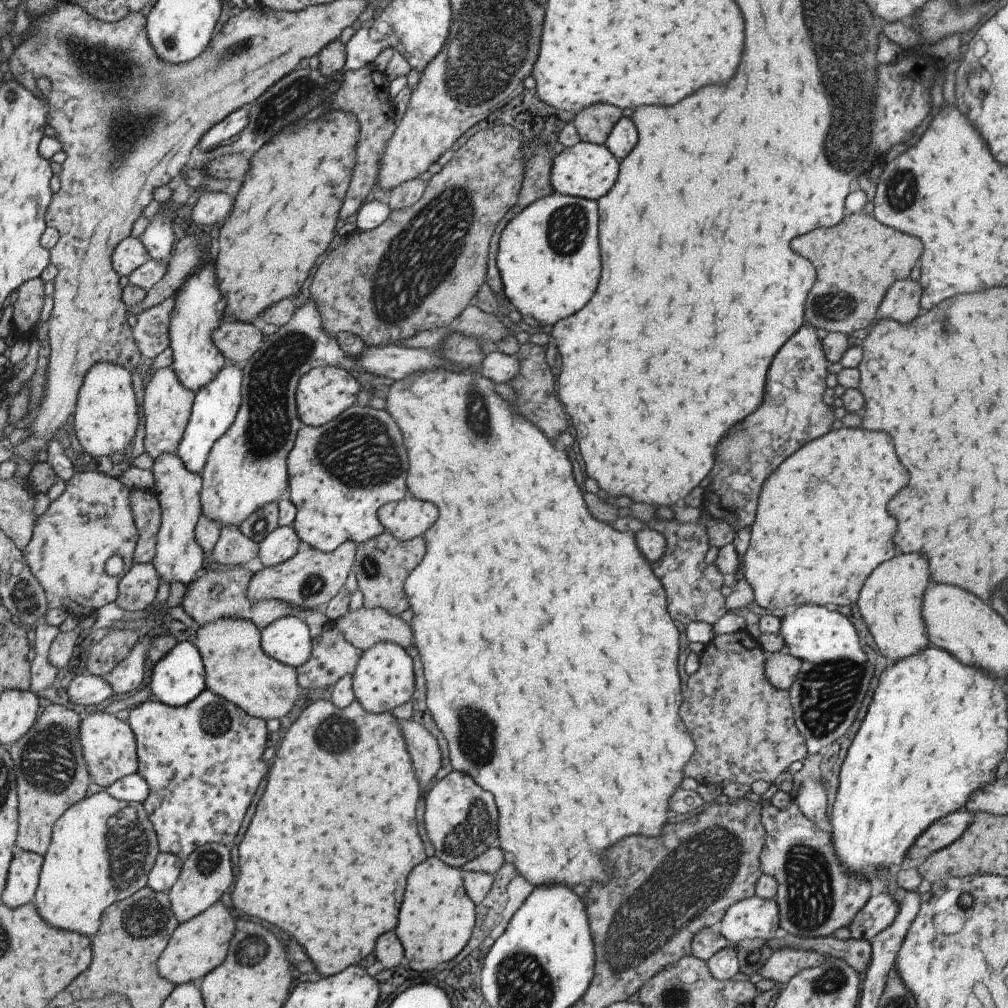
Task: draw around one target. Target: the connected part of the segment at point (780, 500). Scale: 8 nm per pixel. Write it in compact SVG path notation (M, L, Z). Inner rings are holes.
M842 426L831 429L827 434L819 438L810 440L792 455L789 455L761 485L756 500L753 524L749 526L749 544L742 560L743 579L749 584L749 588L753 592L753 600L757 605L765 610L783 610L787 606L803 606L803 604L815 604L825 607L827 604L848 606L856 603L861 586L867 576L870 576L871 572L873 572L873 568L877 568L879 564L895 556L895 548L893 548L895 524L893 524L893 518L885 512L885 502L889 498L893 498L893 494L899 492L905 486L905 482L907 482L907 472L897 462L891 438L885 432L865 432L861 428Z

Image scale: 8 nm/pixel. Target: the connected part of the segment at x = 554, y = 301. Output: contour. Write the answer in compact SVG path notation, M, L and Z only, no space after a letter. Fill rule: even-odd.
M551 192L528 204L503 228L498 241L496 268L505 301L509 308L519 312L526 324L551 326L577 312L593 296L599 280L596 201Z

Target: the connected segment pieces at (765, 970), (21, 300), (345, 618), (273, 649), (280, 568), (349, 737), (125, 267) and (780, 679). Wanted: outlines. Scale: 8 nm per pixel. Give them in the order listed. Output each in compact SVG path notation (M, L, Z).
M777 948L770 952L767 960L759 968L759 976L772 980L775 985L784 986L797 972L813 968L824 960L821 953L801 950L801 948Z
M40 278L29 280L29 284L21 284L17 288L17 298L12 301L10 336L7 340L12 344L16 338L33 336L33 328L37 324L39 312L44 304L44 284Z
M381 607L347 610L338 619L328 622L334 622L341 636L360 651L367 650L376 641L389 641L402 647L412 642L409 624Z
M285 615L260 631L260 647L273 660L297 668L312 649L307 625L295 615Z
M345 541L335 550L324 553L307 545L302 545L298 551L285 562L272 567L264 567L253 573L246 590L248 599L254 603L265 599L279 599L294 607L314 610L317 606L329 602L343 587L345 578L354 565L356 543Z
M318 699L310 703L284 731L283 738L279 740L275 762L271 770L268 770L269 774L266 774L265 790L255 806L253 818L239 843L239 876L234 882L233 893L230 895L233 906L247 916L261 918L285 930L289 936L293 936L301 944L309 960L315 964L317 972L323 977L341 972L349 965L356 965L361 958L365 958L373 950L373 942L377 936L395 928L397 910L405 888L405 878L413 866L425 860L423 844L417 834L417 822L415 822L415 804L419 800L419 788L417 788L417 780L413 776L413 768L403 740L400 722L390 712L368 713L355 700L341 710L330 700Z
M126 237L119 242L110 257L113 271L119 276L129 276L149 259L143 244L138 238Z
M781 652L765 653L765 677L773 688L788 690L801 668L801 660Z

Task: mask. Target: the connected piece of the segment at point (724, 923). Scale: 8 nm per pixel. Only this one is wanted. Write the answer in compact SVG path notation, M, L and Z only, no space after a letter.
M754 895L733 904L715 928L728 943L736 945L743 939L774 939L778 923L775 900L763 900Z

